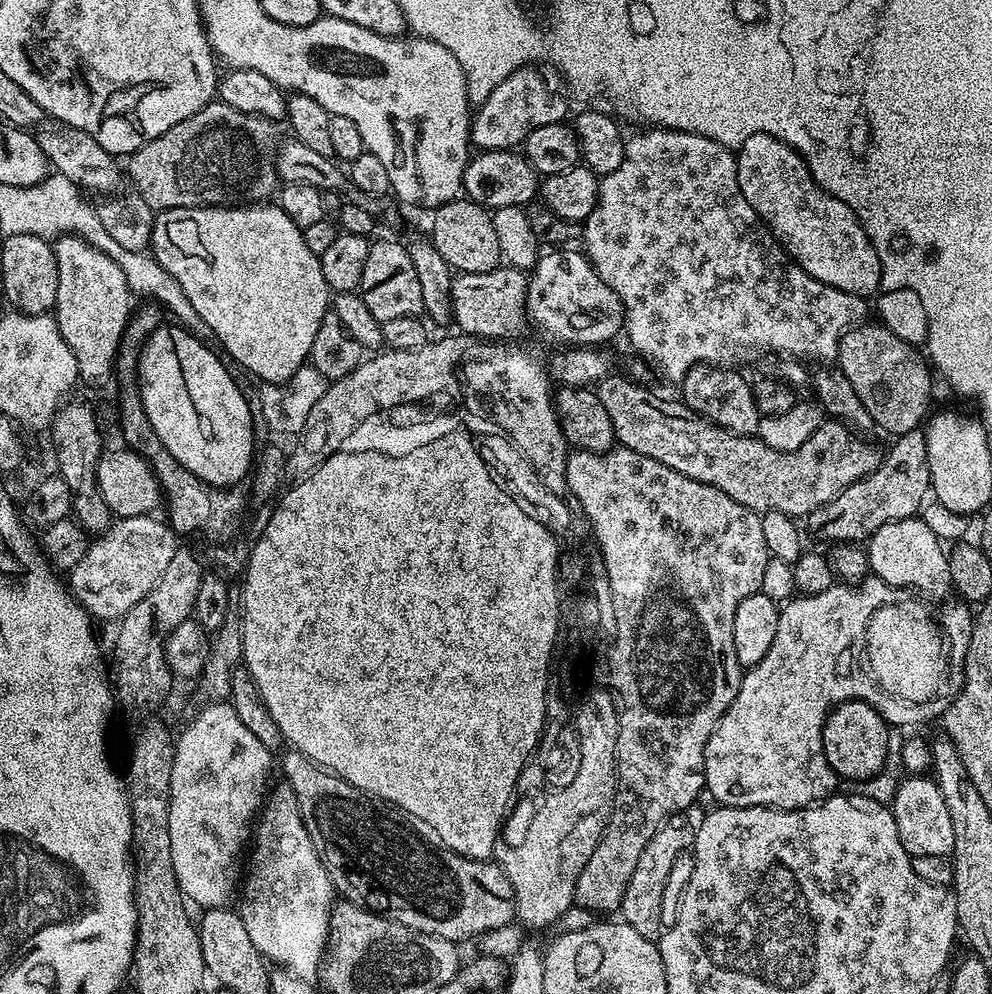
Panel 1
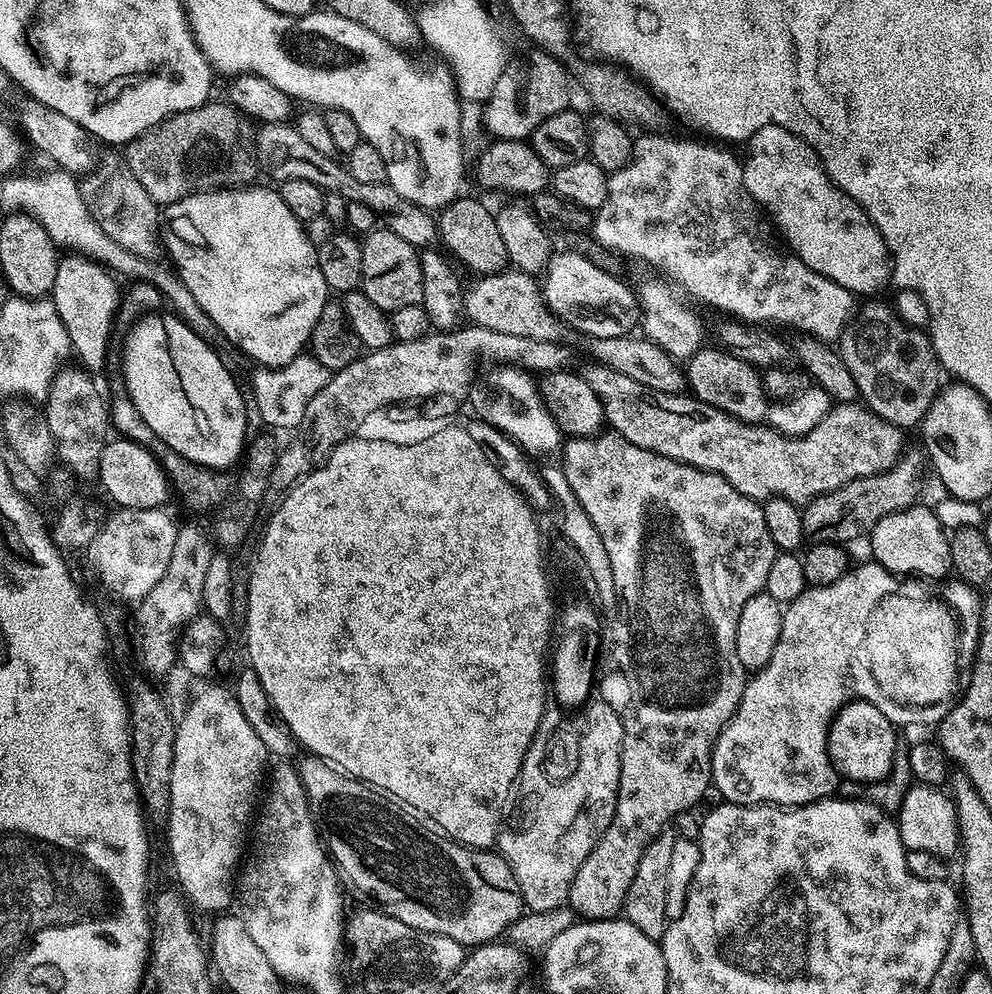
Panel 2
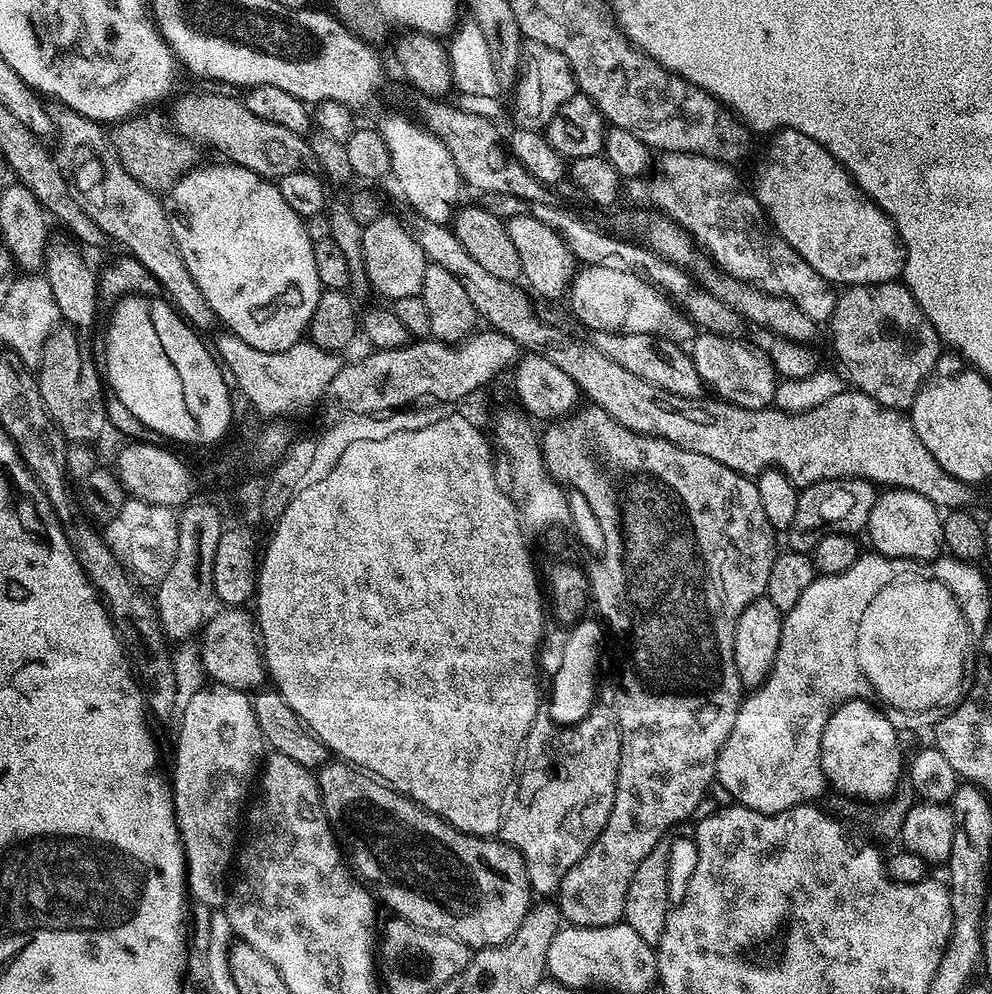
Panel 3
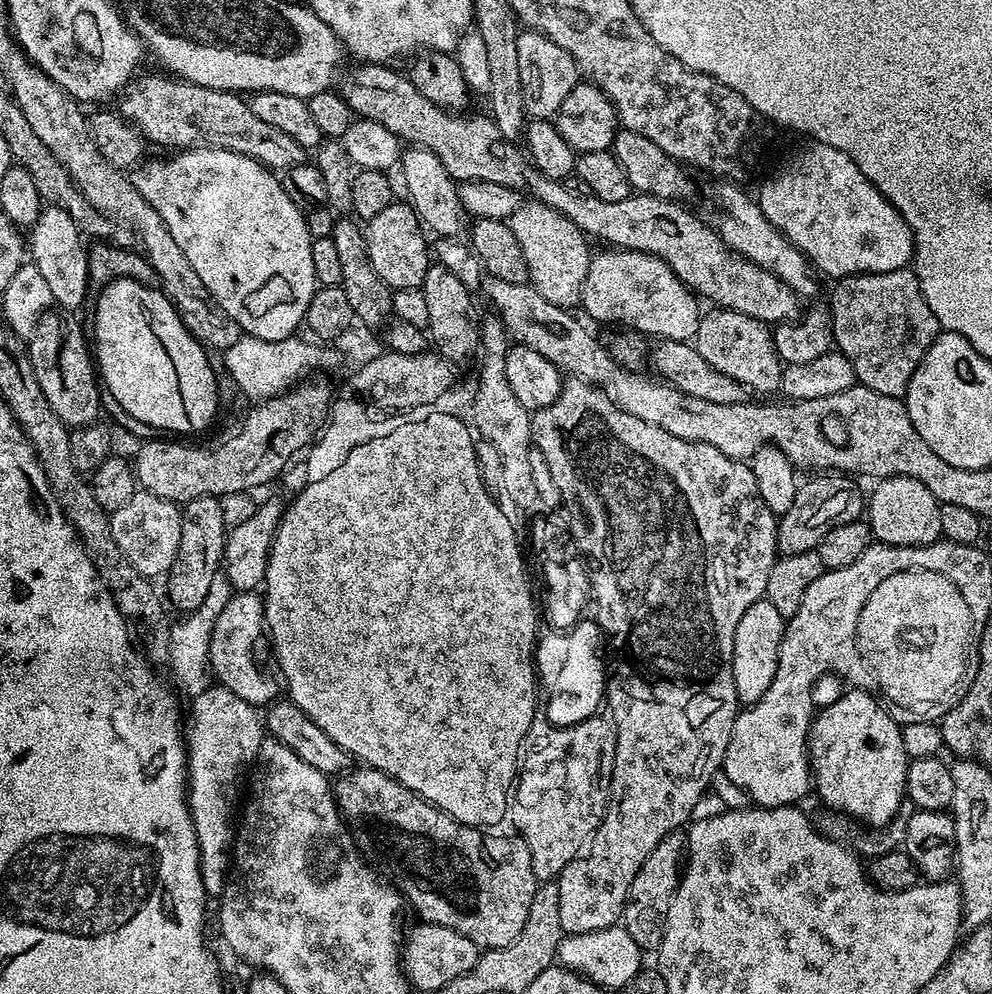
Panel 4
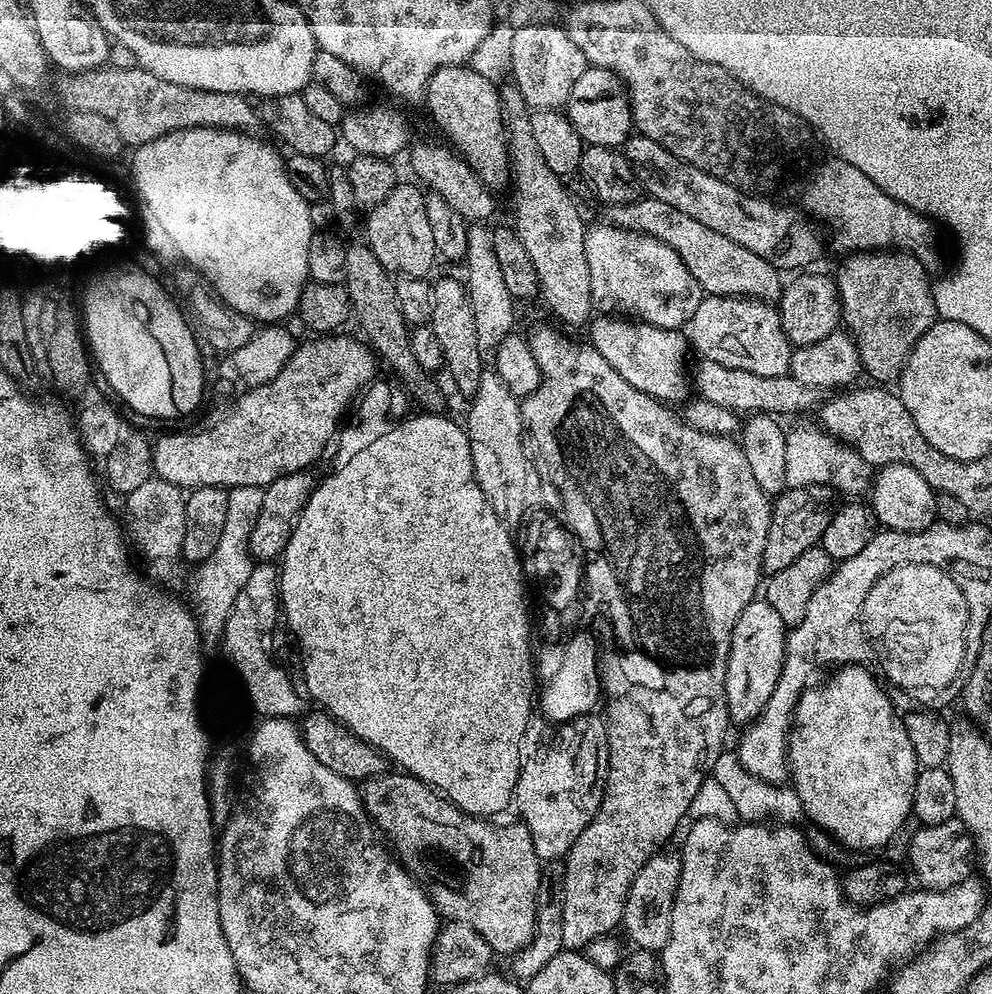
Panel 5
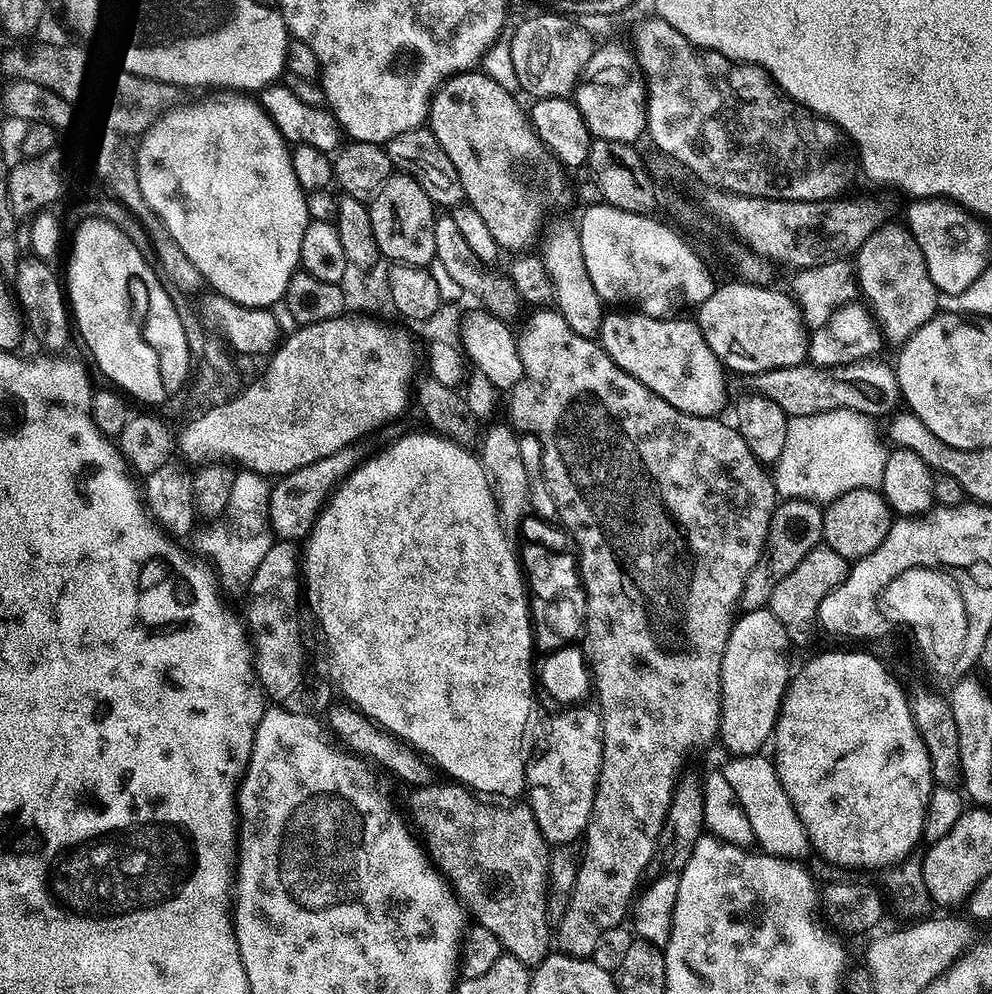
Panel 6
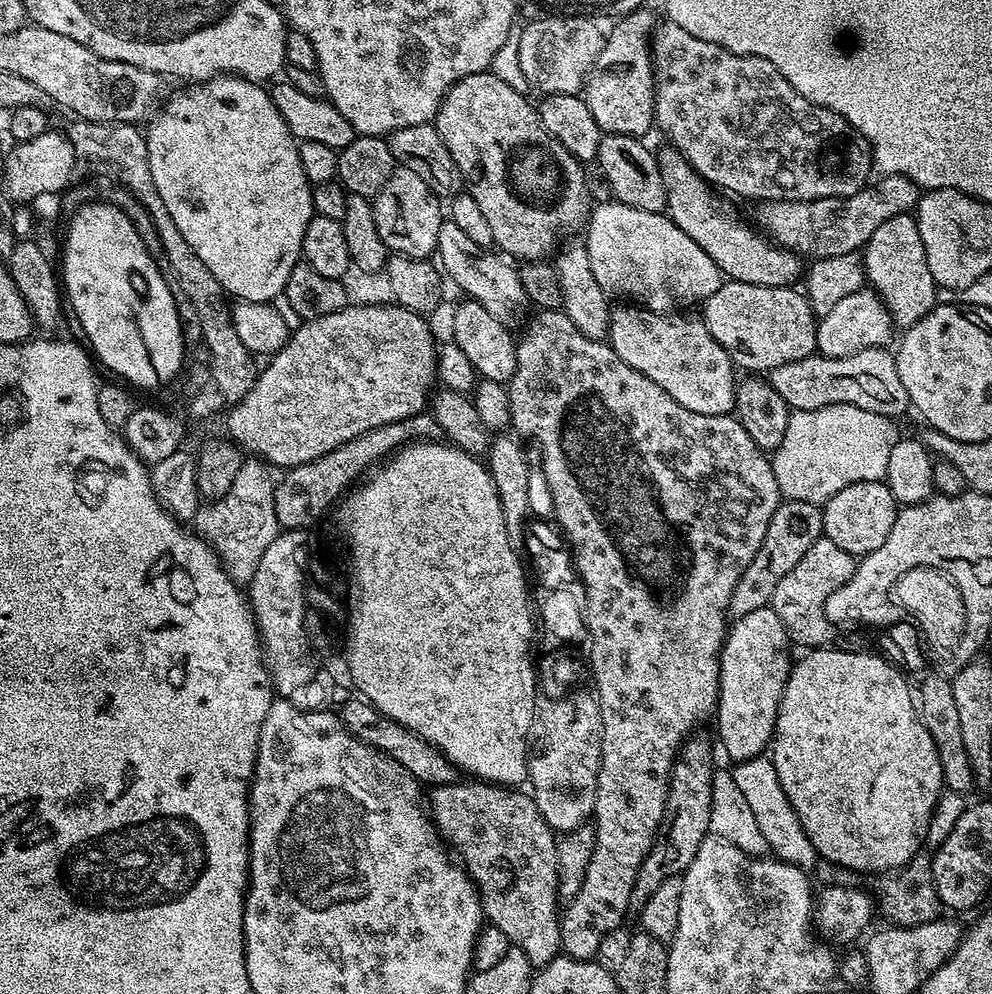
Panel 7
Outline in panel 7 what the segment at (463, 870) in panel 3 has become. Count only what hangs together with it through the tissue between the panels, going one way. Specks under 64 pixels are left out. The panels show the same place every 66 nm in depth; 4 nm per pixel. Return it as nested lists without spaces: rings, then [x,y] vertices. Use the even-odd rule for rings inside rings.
[[[453,782],[433,787],[431,819],[439,835],[460,851],[463,867],[474,881],[477,893],[482,894],[485,917],[527,955],[533,969],[539,970],[562,952],[561,913],[558,908],[556,912],[557,833],[542,818],[527,791],[487,782],[472,783],[476,784]]]

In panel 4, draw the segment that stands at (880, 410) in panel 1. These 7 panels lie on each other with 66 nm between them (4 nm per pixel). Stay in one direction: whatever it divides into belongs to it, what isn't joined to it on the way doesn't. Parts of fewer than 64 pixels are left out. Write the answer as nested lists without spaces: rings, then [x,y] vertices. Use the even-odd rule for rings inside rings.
[[[915,269],[843,276],[835,284],[830,305],[835,347],[850,358],[859,383],[888,397],[903,397],[914,370],[942,331],[922,298]]]

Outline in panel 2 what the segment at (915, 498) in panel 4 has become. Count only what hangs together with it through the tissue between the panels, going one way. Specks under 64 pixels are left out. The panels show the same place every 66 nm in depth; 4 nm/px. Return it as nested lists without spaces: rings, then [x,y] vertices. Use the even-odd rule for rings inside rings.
[[[917,502],[909,508],[886,514],[886,518],[882,518],[872,527],[871,559],[882,565],[887,572],[899,574],[901,577],[929,576],[930,579],[939,581],[952,572],[948,545],[950,536],[947,531],[944,533],[939,518],[930,509],[923,508],[922,504]]]

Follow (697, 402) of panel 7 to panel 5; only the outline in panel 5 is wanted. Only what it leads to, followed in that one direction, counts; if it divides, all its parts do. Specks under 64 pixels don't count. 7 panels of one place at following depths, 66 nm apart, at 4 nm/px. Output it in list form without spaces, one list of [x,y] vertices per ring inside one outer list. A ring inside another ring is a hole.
[[[600,314],[587,325],[587,343],[592,345],[606,362],[634,390],[642,390],[642,394],[653,396],[661,402],[684,402],[690,393],[690,364],[688,368],[688,352],[690,341],[683,331],[674,328],[659,328],[653,324],[641,324],[631,318],[619,314]]]

